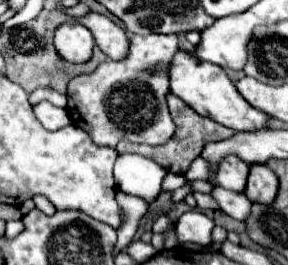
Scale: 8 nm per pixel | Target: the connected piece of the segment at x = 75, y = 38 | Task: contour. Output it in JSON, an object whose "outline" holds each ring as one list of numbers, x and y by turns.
{"outline":[[68,22,58,26,54,36,54,46,62,60,72,64,86,64,92,58,94,38,90,30,86,30,82,24]]}

